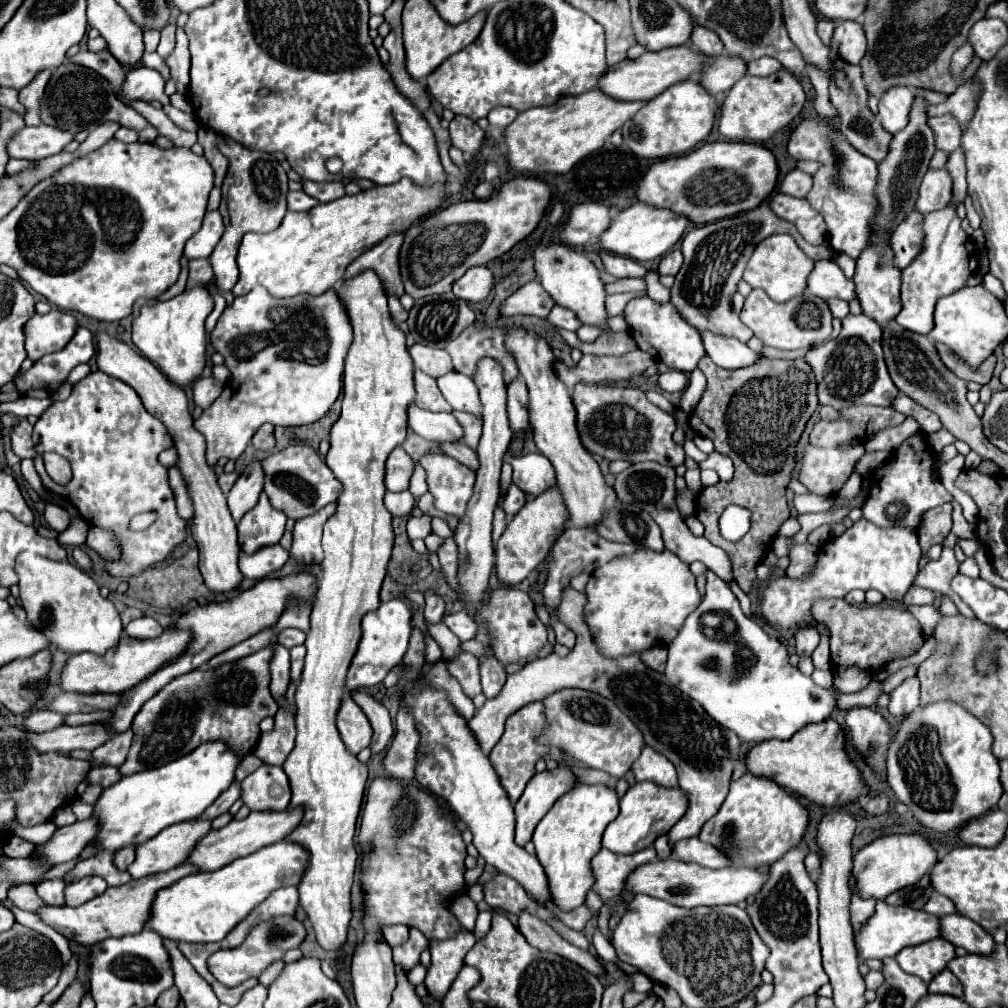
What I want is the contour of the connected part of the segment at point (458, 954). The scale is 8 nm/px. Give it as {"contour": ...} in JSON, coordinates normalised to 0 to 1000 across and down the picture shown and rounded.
{"contour":[[[456,925],[448,933],[433,933],[427,937],[429,958],[423,966],[425,986],[433,992],[438,992],[452,972],[456,960],[460,958],[460,948],[470,938],[468,925]]]}

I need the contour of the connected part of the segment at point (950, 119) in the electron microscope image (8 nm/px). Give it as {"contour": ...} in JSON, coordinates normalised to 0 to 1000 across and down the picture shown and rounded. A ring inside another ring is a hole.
{"contour":[[[937,113],[931,117],[923,117],[921,119],[923,127],[929,133],[929,147],[931,149],[938,149],[944,151],[952,145],[952,125],[948,121],[948,117],[944,113]]]}

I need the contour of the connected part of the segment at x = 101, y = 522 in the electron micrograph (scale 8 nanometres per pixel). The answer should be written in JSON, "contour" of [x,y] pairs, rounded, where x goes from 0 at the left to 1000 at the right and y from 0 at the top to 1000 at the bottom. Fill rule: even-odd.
{"contour":[[[99,367],[89,369],[77,381],[73,381],[71,391],[65,397],[52,399],[52,403],[38,415],[38,419],[34,421],[32,437],[34,437],[34,444],[38,448],[34,454],[34,460],[36,460],[36,466],[42,474],[44,484],[58,490],[58,492],[63,492],[67,498],[71,498],[77,504],[79,512],[89,522],[109,526],[115,532],[115,538],[119,540],[119,556],[117,558],[113,558],[113,556],[103,558],[103,565],[109,571],[121,573],[121,575],[129,575],[133,571],[139,571],[145,563],[161,558],[175,542],[179,542],[185,536],[187,518],[183,514],[179,514],[175,508],[173,488],[167,480],[167,462],[157,458],[157,450],[171,442],[171,433],[167,433],[165,425],[141,403],[141,397],[127,381],[123,381],[123,379],[103,371]],[[44,448],[56,448],[71,460],[73,472],[65,482],[56,480],[46,470],[44,458],[42,458]],[[149,506],[157,510],[157,516],[153,518],[153,522],[149,522],[143,528],[129,526],[131,512],[135,512],[139,508],[149,508]]]}

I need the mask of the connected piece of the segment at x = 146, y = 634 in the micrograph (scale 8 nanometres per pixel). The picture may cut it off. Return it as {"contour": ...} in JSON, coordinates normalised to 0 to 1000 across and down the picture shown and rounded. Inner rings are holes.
{"contour":[[[141,611],[141,613],[135,613],[131,615],[127,621],[125,621],[125,629],[131,631],[131,633],[155,633],[163,627],[163,623],[149,611]]]}

